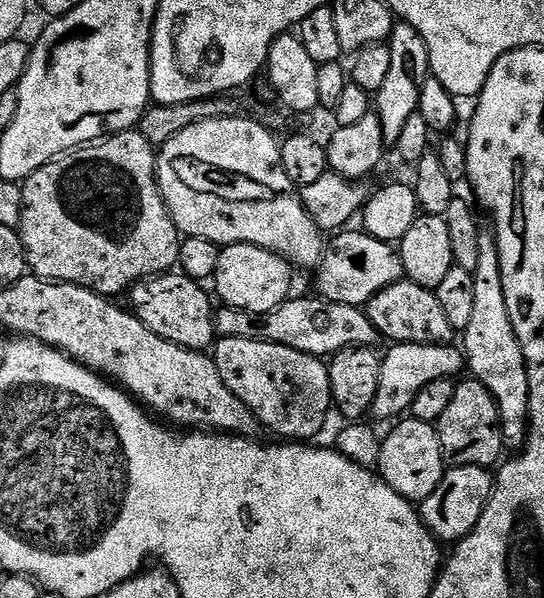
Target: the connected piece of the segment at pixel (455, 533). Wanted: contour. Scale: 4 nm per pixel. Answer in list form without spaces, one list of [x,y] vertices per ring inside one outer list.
[[[481,466],[448,467],[443,473],[437,490],[433,490],[429,498],[421,501],[423,525],[433,533],[436,540],[444,545],[458,544],[477,526],[494,488],[495,476],[486,468]]]

